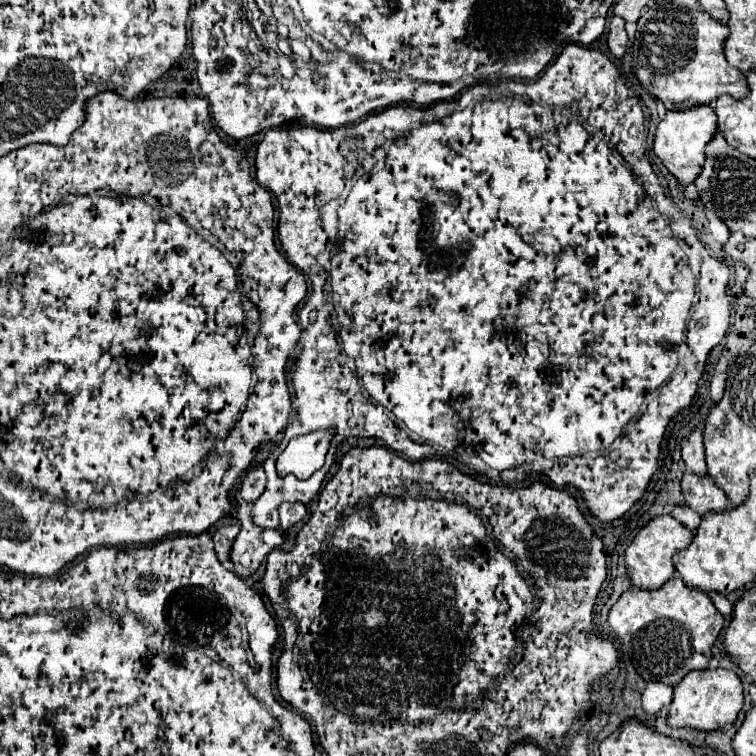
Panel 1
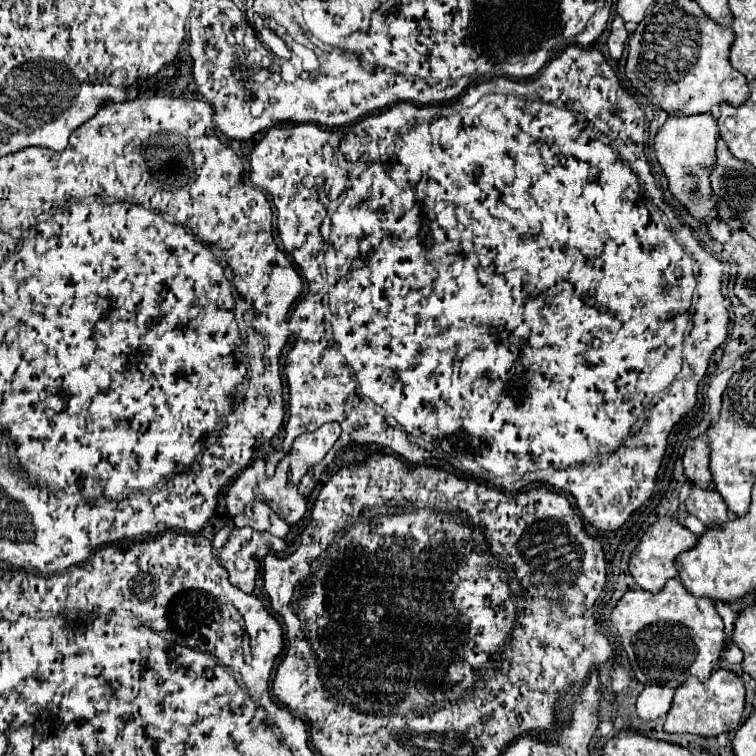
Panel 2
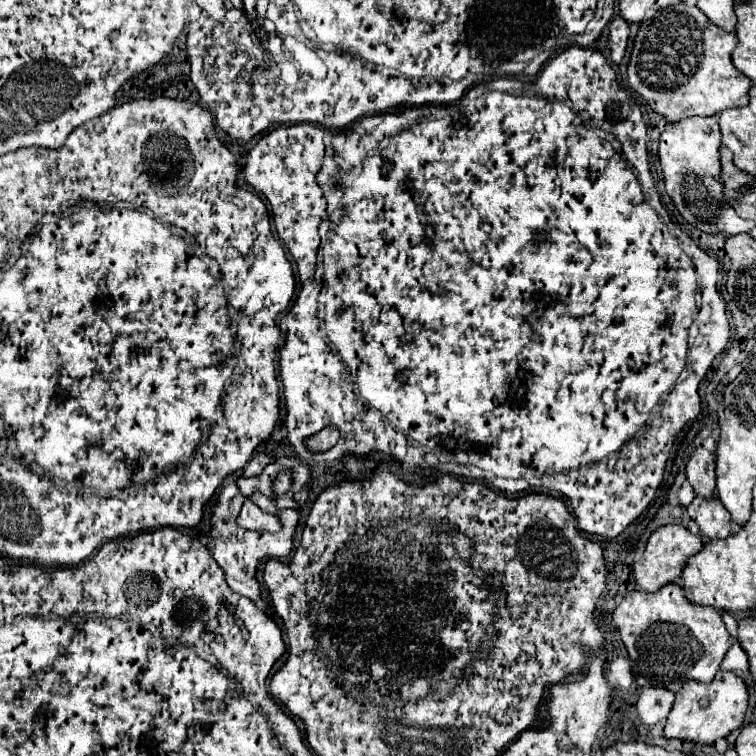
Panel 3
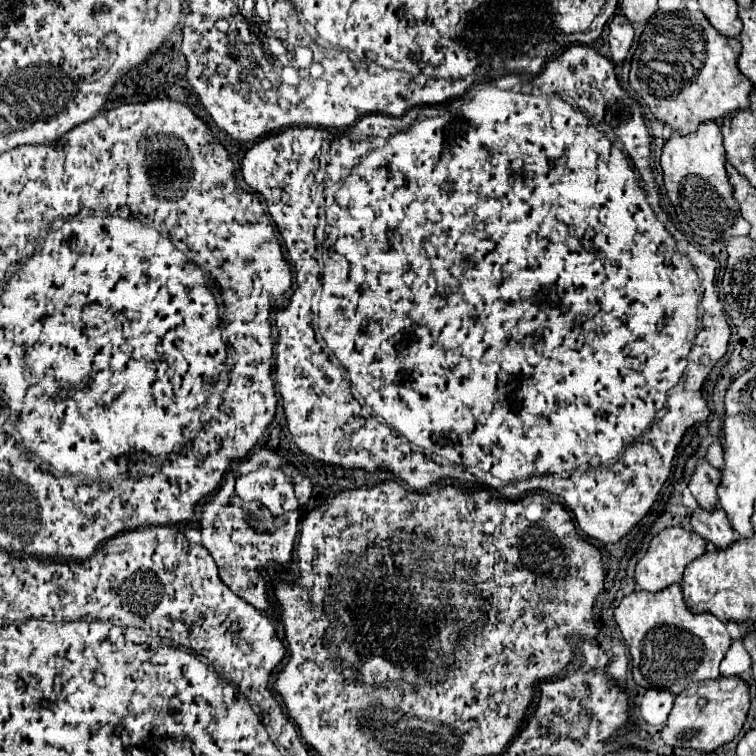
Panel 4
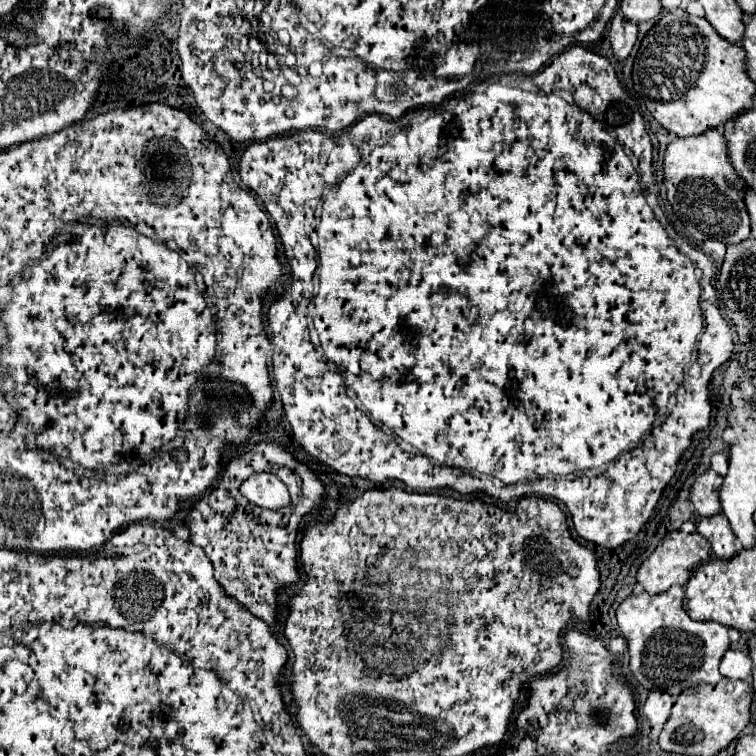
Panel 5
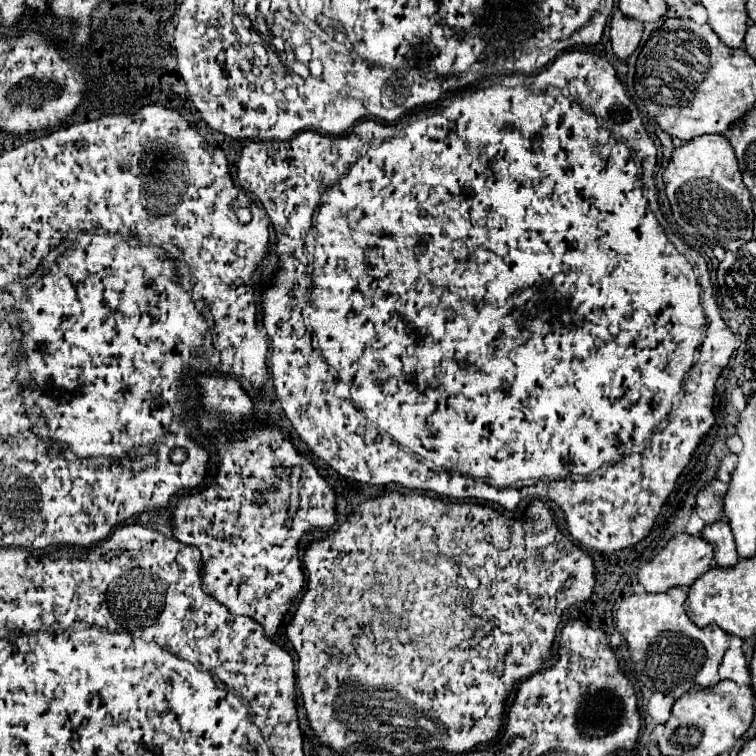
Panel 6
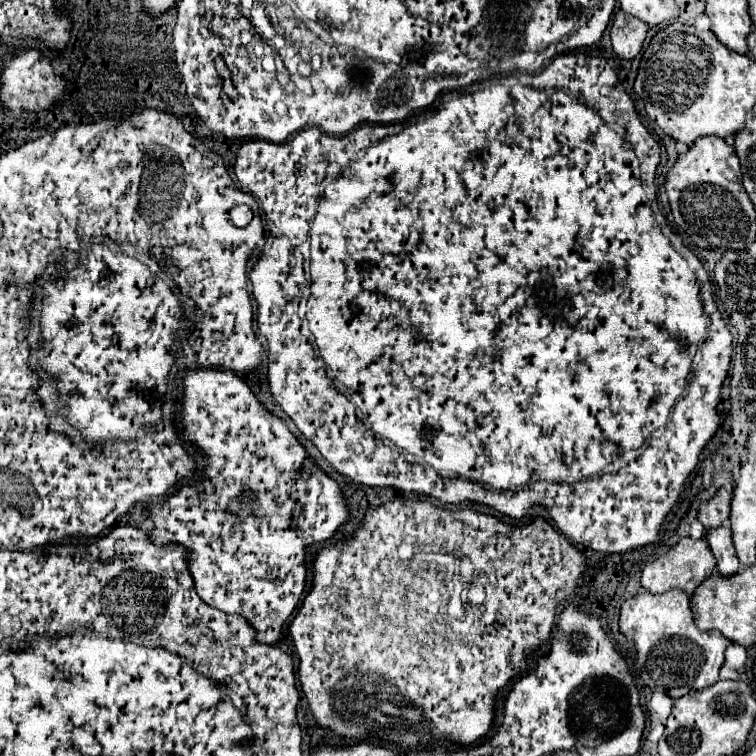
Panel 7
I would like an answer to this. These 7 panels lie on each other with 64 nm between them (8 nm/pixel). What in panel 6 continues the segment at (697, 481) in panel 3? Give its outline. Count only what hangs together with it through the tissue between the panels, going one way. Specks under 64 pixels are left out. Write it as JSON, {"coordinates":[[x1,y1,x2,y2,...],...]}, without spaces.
{"coordinates":[[712,480,696,494,696,512,706,522,712,524,716,520,724,518,724,488,726,484,720,480]]}

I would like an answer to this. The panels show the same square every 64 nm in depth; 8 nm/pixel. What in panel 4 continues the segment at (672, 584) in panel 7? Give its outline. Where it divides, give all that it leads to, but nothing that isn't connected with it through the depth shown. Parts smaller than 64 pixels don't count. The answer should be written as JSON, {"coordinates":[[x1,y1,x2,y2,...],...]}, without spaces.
{"coordinates":[[670,526,664,528,658,536,652,538,648,552,644,554,644,558,636,564,636,584,646,590,646,592,658,592,668,588,670,584,682,582,682,572,684,568,700,554,706,552,706,540,702,536,698,536,692,530,684,530,682,526]]}

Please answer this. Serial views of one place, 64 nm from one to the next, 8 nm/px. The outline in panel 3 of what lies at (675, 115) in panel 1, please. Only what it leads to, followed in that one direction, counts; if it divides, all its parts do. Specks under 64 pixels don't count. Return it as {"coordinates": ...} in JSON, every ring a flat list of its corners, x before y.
{"coordinates":[[716,116,686,118,680,122,668,122,658,146,658,158,664,172,666,192,674,200,676,208,686,222,694,224,708,234,742,234,752,228,748,220,740,218,732,208,724,204,724,194,720,192,720,180,714,180,720,172,720,128]]}

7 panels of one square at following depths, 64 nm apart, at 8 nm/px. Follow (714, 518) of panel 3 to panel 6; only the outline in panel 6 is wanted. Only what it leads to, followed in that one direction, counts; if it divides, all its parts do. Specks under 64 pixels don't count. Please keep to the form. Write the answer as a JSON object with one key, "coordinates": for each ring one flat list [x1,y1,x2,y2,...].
{"coordinates":[[718,520,714,524,706,524,702,530,702,538,714,546,714,560,718,566,728,568,738,562,740,556,738,556,734,536,732,536,728,522]]}

